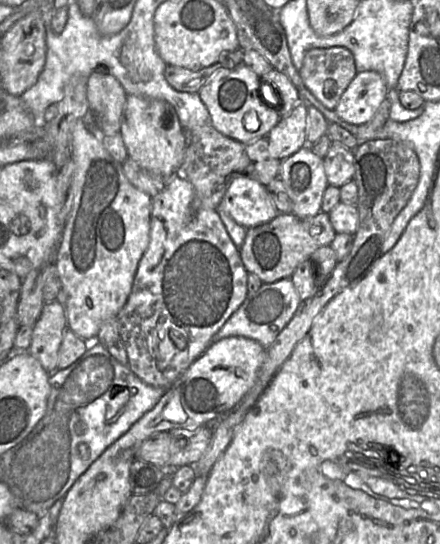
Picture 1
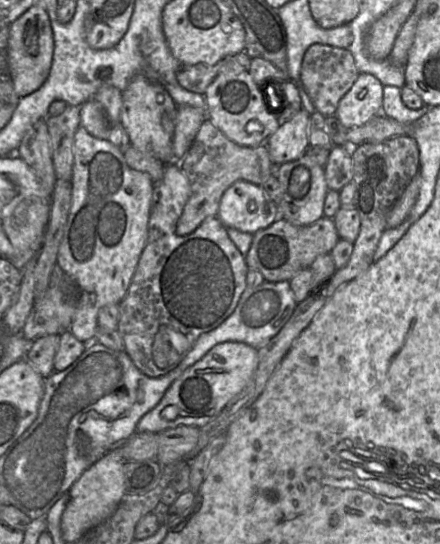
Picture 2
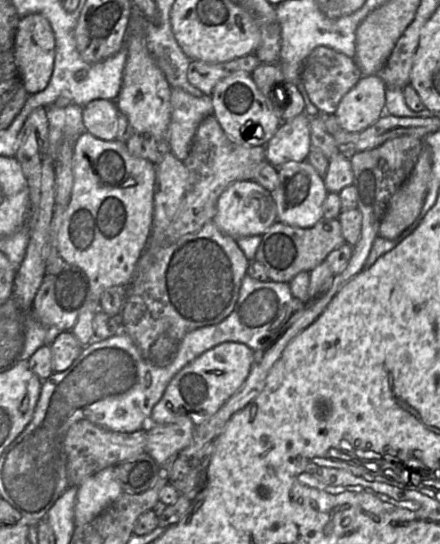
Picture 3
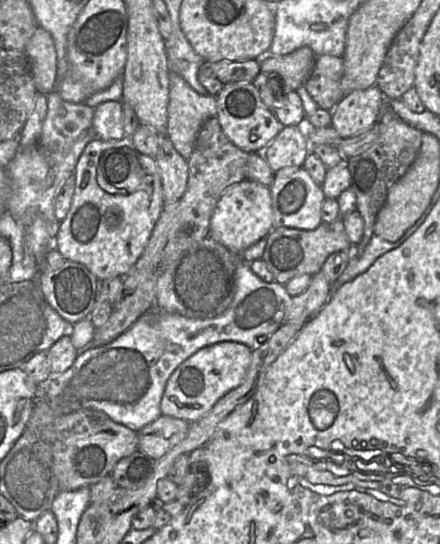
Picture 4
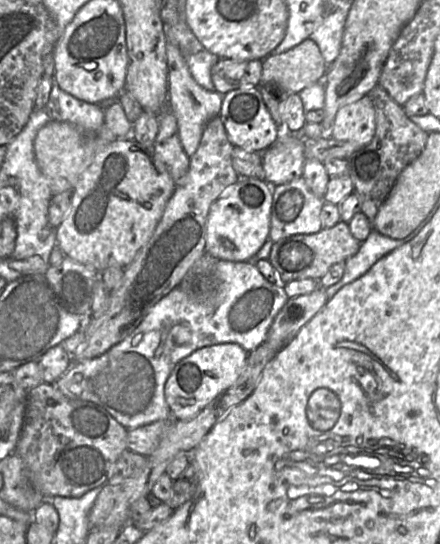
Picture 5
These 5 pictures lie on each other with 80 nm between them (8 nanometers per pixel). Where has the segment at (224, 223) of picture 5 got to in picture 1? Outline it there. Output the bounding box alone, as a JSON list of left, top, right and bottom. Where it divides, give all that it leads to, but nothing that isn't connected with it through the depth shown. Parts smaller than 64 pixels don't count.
[219,175,279,229]

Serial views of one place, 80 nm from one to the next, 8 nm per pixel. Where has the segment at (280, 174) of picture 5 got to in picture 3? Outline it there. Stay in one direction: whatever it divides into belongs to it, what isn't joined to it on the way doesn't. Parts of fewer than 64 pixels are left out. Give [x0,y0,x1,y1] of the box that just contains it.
[265,113,312,168]

